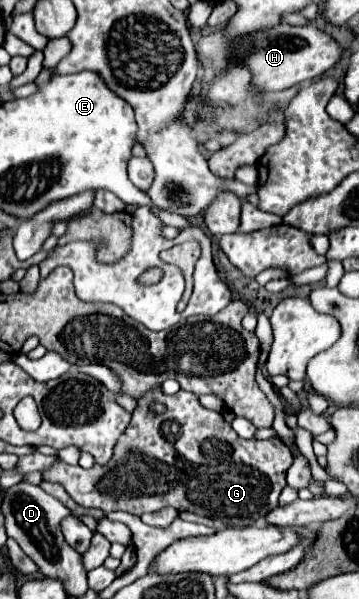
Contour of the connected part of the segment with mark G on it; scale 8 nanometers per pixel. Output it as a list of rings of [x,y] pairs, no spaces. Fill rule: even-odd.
[[[161,385],[149,389],[137,399],[137,407],[127,427],[125,439],[127,445],[115,447],[115,459],[111,459],[107,467],[93,465],[91,469],[83,469],[79,465],[67,465],[59,461],[51,467],[51,471],[43,473],[43,479],[63,485],[75,503],[83,507],[101,507],[105,513],[127,511],[139,517],[143,513],[153,513],[171,505],[177,511],[191,511],[197,515],[207,515],[211,519],[221,519],[223,523],[233,527],[241,527],[253,525],[277,507],[277,497],[287,485],[285,473],[293,463],[293,455],[281,443],[281,439],[241,439],[221,413],[205,409],[193,393],[179,391],[175,395],[165,395]],[[153,401],[163,403],[167,411],[163,415],[151,413],[149,403]]]

